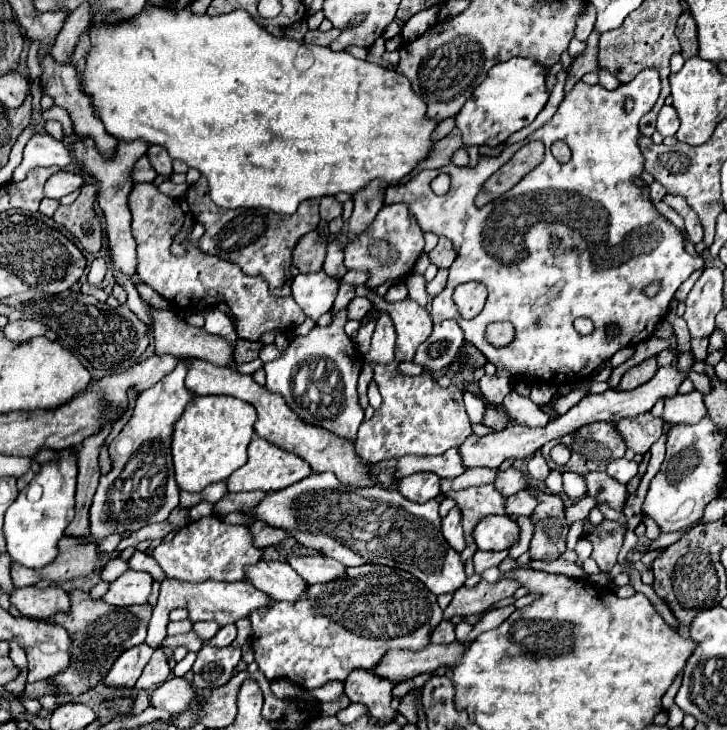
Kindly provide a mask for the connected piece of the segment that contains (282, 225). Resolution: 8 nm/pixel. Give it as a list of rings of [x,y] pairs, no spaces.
[[[201,177],[195,185],[191,185],[185,193],[185,201],[195,221],[205,227],[205,235],[199,239],[197,247],[203,253],[217,255],[225,261],[231,261],[241,267],[245,275],[259,275],[269,283],[269,291],[273,295],[291,295],[293,277],[289,273],[291,267],[291,251],[297,241],[313,231],[319,225],[319,201],[303,201],[297,213],[283,217],[265,209],[219,209],[209,197],[207,179]]]

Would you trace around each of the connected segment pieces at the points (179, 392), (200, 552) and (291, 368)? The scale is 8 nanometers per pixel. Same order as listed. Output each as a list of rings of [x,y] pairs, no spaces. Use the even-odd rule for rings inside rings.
[[[181,359],[177,367],[159,383],[141,391],[133,409],[133,417],[111,441],[109,455],[113,469],[99,479],[99,487],[89,511],[93,539],[105,539],[111,533],[127,535],[147,523],[165,521],[167,515],[179,505],[179,489],[173,477],[171,461],[171,437],[173,425],[181,417],[185,405],[193,399],[193,391],[185,389],[187,369],[189,361]]]
[[[207,515],[197,521],[191,521],[179,529],[171,541],[153,547],[153,559],[161,565],[169,579],[183,583],[201,583],[201,581],[227,581],[237,583],[245,581],[245,567],[255,565],[263,557],[263,549],[253,545],[253,533],[247,525],[229,525],[223,523],[217,515]]]
[[[345,311],[333,313],[333,317],[329,327],[315,325],[307,335],[293,337],[283,355],[263,365],[267,373],[265,387],[273,393],[281,393],[303,421],[325,427],[339,437],[355,439],[363,421],[363,409],[357,403],[357,377],[361,373],[363,355],[357,353],[353,341],[343,331],[347,323]]]

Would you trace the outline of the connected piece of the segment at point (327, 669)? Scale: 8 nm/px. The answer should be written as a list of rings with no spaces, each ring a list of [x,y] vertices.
[[[387,565],[349,567],[345,577],[323,585],[311,585],[307,595],[297,603],[275,601],[271,609],[259,609],[249,615],[253,627],[251,645],[255,651],[255,663],[263,675],[269,681],[289,679],[307,691],[317,689],[327,681],[345,681],[345,677],[357,667],[373,671],[381,657],[385,657],[385,653],[391,649],[425,649],[441,619],[443,611],[437,605],[437,597],[429,593],[429,589],[411,573]]]

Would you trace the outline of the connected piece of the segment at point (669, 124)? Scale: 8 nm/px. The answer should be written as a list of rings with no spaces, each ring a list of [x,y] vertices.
[[[663,105],[657,117],[657,131],[667,137],[667,135],[675,135],[679,129],[679,117],[677,111],[673,109],[673,105]]]

